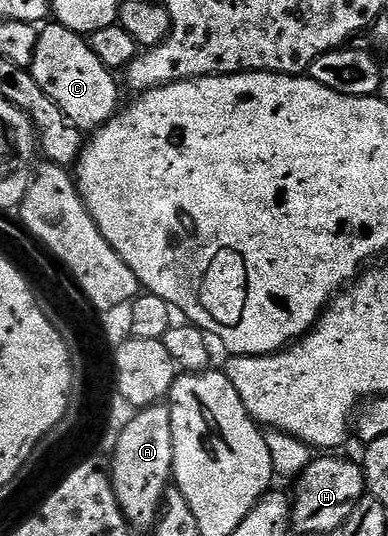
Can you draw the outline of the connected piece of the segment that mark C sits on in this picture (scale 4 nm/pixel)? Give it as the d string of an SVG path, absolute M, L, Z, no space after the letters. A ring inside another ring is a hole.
M55 23L40 29L38 43L34 47L34 59L30 66L34 79L67 117L81 131L101 129L121 108L120 89L116 86L113 70L104 66L102 59L94 55L91 44L81 34Z

